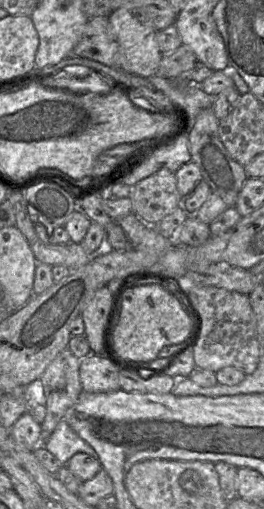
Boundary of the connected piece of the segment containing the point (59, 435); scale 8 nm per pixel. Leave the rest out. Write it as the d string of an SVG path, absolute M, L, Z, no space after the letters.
M61 420L52 434L39 445L43 445L62 465L65 465L77 453L86 453L98 459L95 450L80 438L64 420Z

